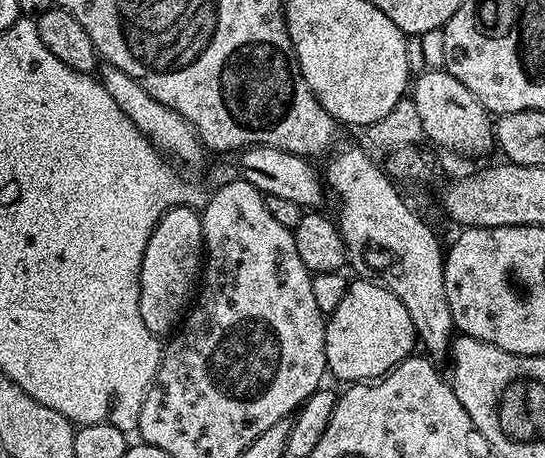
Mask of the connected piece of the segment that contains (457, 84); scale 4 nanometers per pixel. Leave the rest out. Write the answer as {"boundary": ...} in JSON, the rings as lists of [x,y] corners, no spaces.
{"boundary":[[[428,68],[420,72],[413,81],[413,100],[427,141],[455,153],[468,153],[471,157],[479,157],[496,148],[492,114],[476,99],[473,91],[461,83],[461,79],[453,79],[446,69]]]}

